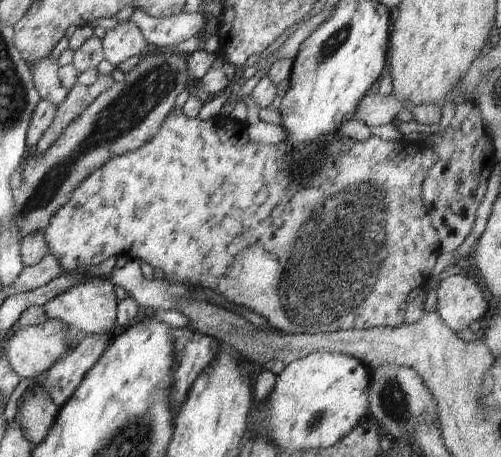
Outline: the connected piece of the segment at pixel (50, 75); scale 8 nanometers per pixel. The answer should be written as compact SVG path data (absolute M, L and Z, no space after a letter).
M52 53L35 61L31 66L29 65L29 70L41 99L57 106L68 95L69 89L62 85L58 77L59 62L52 61L51 57Z

